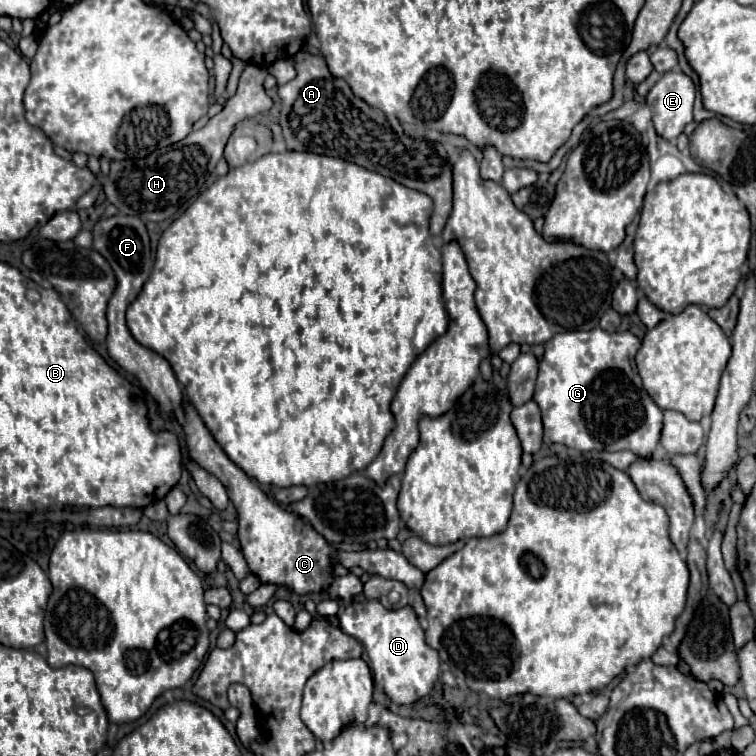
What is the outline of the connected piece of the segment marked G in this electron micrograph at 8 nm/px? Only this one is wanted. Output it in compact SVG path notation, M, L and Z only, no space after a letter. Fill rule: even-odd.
M595 327L595 329L589 329L589 331L573 331L573 333L559 333L555 337L551 337L551 341L545 343L545 355L539 363L539 377L537 377L537 399L533 397L533 401L539 403L541 407L541 417L545 421L545 437L543 441L547 445L551 443L561 443L561 445L567 445L567 447L573 447L573 449L579 449L579 451L633 451L635 455L639 457L649 457L657 451L657 443L659 443L659 433L661 433L661 419L663 419L663 411L651 401L651 397L647 395L647 391L643 389L641 385L641 377L637 373L637 367L635 367L635 353L639 351L641 347L641 341L631 333L631 331L615 331L615 333L609 333L601 327Z

